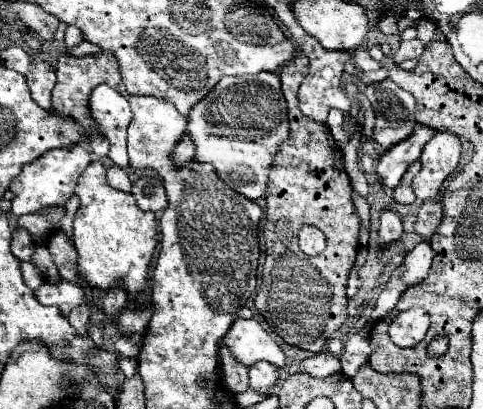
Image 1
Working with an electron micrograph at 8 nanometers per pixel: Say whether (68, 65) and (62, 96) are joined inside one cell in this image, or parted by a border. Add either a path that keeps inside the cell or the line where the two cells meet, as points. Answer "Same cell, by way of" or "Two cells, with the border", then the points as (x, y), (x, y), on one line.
Same cell, by way of (76, 79)

